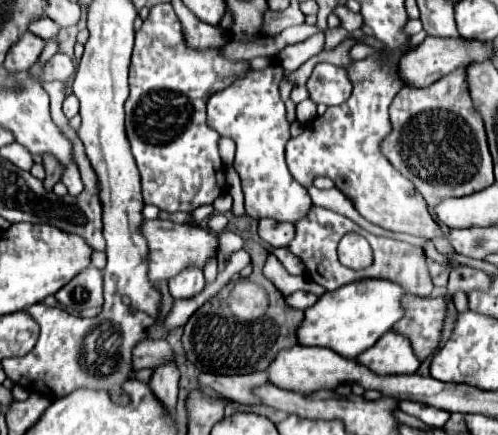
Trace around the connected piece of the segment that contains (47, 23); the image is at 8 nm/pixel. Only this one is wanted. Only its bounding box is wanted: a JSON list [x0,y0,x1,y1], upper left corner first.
[28,16,60,40]

